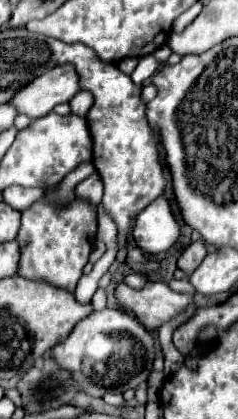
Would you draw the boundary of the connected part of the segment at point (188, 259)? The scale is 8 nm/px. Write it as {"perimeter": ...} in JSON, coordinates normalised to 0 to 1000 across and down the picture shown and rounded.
{"perimeter":[[[819,575],[819,580],[803,580],[803,585],[761,604],[761,613],[752,613],[752,623],[744,623],[744,637],[752,637],[761,647],[777,647],[777,661],[794,666],[794,656],[845,632],[845,623],[861,618],[861,609],[870,609],[861,585],[853,585],[845,575]]]}

